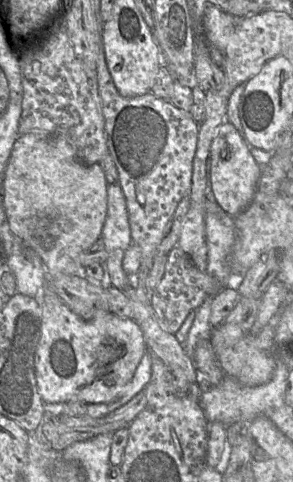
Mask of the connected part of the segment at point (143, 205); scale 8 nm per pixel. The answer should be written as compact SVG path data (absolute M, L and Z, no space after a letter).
M102 40L97 59L97 81L105 121L108 153L117 168L118 184L125 196L132 243L137 245L141 252L140 267L137 272L138 285L145 286L164 231L179 202L190 195L199 123L193 119L190 112L178 109L170 100L159 98L151 92L133 98L121 96L108 70Z

